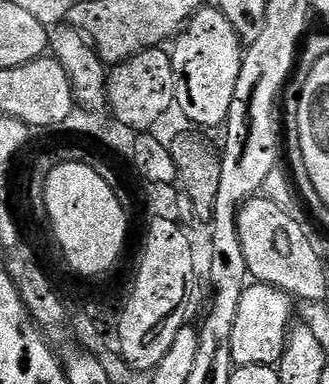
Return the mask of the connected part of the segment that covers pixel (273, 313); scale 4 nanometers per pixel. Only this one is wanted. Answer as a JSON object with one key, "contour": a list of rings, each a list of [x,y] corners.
{"contour":[[[261,283],[247,284],[240,299],[240,311],[236,311],[236,328],[232,330],[232,359],[235,366],[277,366],[292,336],[292,326],[295,324],[293,304],[295,302],[290,294],[280,289]]]}

